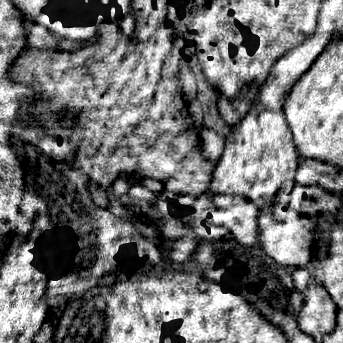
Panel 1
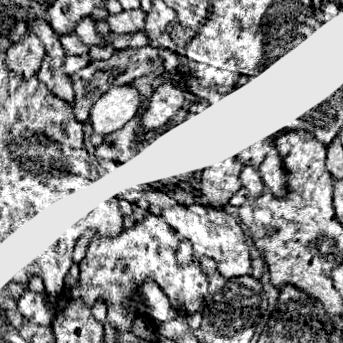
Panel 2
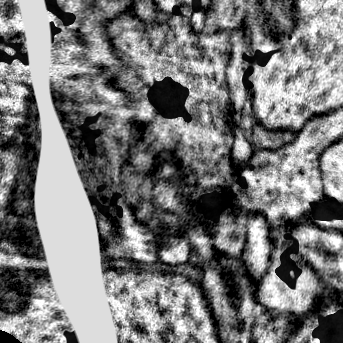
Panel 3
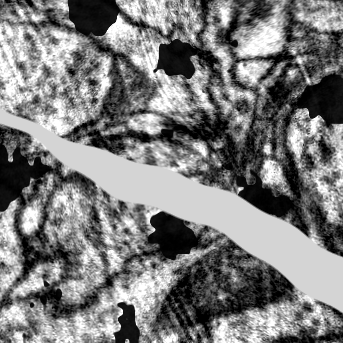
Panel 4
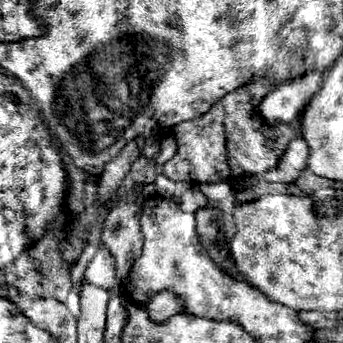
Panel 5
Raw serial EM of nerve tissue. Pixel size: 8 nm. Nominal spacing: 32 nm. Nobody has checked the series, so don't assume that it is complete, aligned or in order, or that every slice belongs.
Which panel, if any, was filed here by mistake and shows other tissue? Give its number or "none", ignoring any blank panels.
2

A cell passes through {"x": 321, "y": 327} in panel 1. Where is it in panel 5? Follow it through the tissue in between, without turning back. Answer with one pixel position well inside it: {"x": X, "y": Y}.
{"x": 53, "y": 317}

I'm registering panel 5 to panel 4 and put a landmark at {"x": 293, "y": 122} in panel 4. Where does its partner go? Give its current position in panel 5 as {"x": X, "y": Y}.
{"x": 63, "y": 197}

